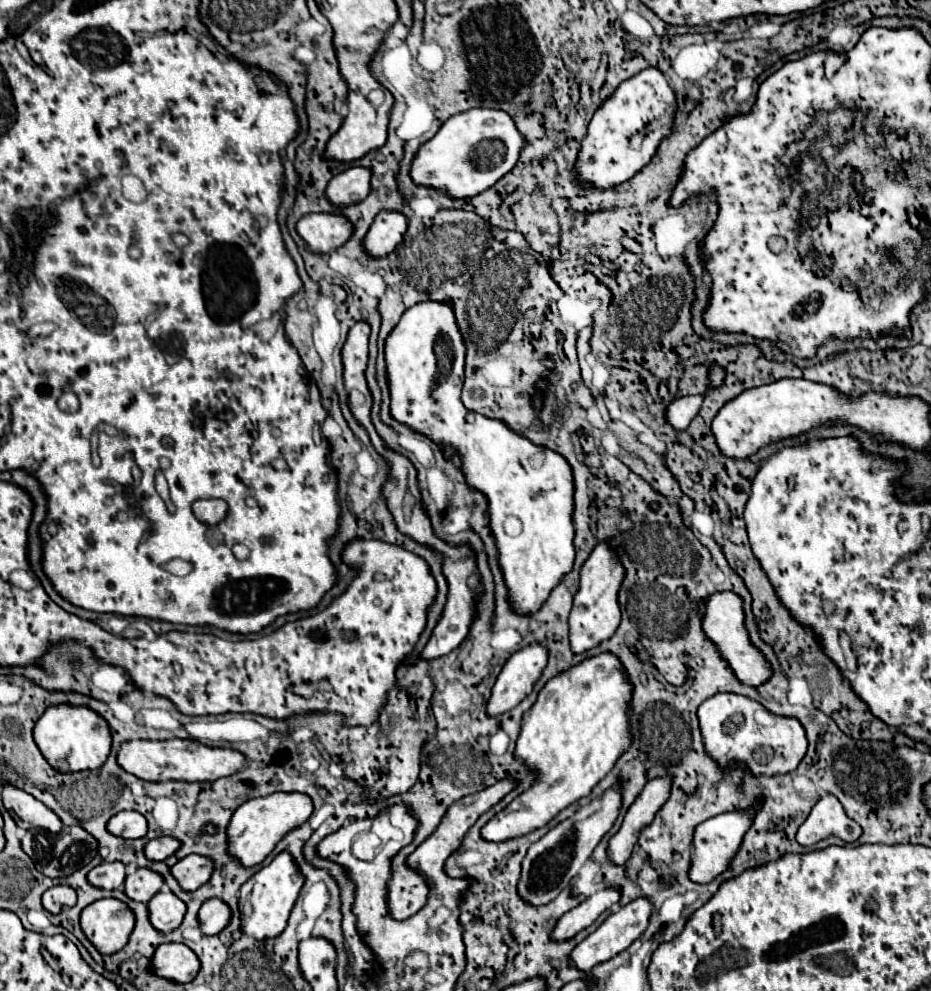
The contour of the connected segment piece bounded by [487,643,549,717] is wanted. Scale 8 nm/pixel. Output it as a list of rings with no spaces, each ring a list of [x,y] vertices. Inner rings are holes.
[[[531,643],[515,651],[505,661],[497,677],[493,695],[487,703],[487,713],[491,717],[497,717],[523,701],[533,691],[537,679],[541,677],[541,671],[547,667],[547,659],[549,649],[541,643]]]

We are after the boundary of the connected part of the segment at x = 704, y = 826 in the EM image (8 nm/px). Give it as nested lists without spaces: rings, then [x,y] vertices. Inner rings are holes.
[[[755,803],[749,809],[721,813],[717,817],[711,817],[711,819],[703,821],[695,829],[695,837],[693,837],[693,859],[691,859],[691,871],[689,871],[689,877],[695,883],[711,883],[717,875],[721,875],[723,871],[729,869],[731,861],[735,859],[735,855],[737,855],[737,851],[739,851],[739,847],[743,843],[743,835],[753,825],[753,819],[755,819],[759,807],[761,805]]]

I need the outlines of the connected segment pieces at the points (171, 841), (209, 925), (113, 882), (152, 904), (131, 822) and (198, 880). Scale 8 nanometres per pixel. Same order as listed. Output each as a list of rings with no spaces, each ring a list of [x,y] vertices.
[[[161,835],[157,839],[151,839],[147,845],[145,845],[145,855],[153,861],[163,861],[167,859],[169,855],[173,855],[177,849],[181,847],[181,841],[175,839],[175,837],[167,837],[167,835]]]
[[[213,897],[203,903],[199,911],[199,919],[201,919],[201,931],[205,931],[205,935],[217,935],[229,925],[231,909],[225,901]]]
[[[103,861],[101,865],[97,865],[95,869],[89,871],[87,879],[89,883],[93,883],[95,887],[103,887],[103,889],[119,889],[125,883],[125,863],[121,861]]]
[[[171,891],[171,893],[157,893],[149,901],[149,915],[153,927],[157,927],[163,933],[169,933],[171,929],[177,929],[187,913],[187,905]]]
[[[121,811],[107,823],[109,833],[125,839],[139,839],[147,835],[147,819],[139,811]]]
[[[187,855],[173,867],[173,875],[185,891],[195,891],[213,875],[213,859],[205,855]]]

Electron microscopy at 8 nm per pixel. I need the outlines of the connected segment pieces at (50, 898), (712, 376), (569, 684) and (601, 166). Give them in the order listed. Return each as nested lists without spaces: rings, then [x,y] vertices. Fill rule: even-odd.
[[[55,885],[43,893],[43,907],[49,913],[59,913],[65,907],[73,907],[77,903],[77,891],[69,885]]]
[[[711,365],[709,371],[707,371],[707,377],[709,377],[709,387],[711,389],[721,387],[723,381],[725,381],[725,369],[721,365]]]
[[[613,653],[593,655],[553,677],[529,709],[515,747],[515,755],[535,769],[539,779],[497,813],[481,829],[481,835],[487,841],[505,841],[525,835],[549,823],[567,805],[587,797],[631,747],[631,699],[633,683]]]
[[[647,67],[609,97],[601,109],[593,115],[587,137],[581,143],[581,155],[577,159],[577,179],[585,187],[615,187],[639,173],[657,153],[663,139],[671,135],[673,119],[677,113],[677,97],[667,77],[657,67]],[[631,135],[643,135],[641,149],[631,147]]]

